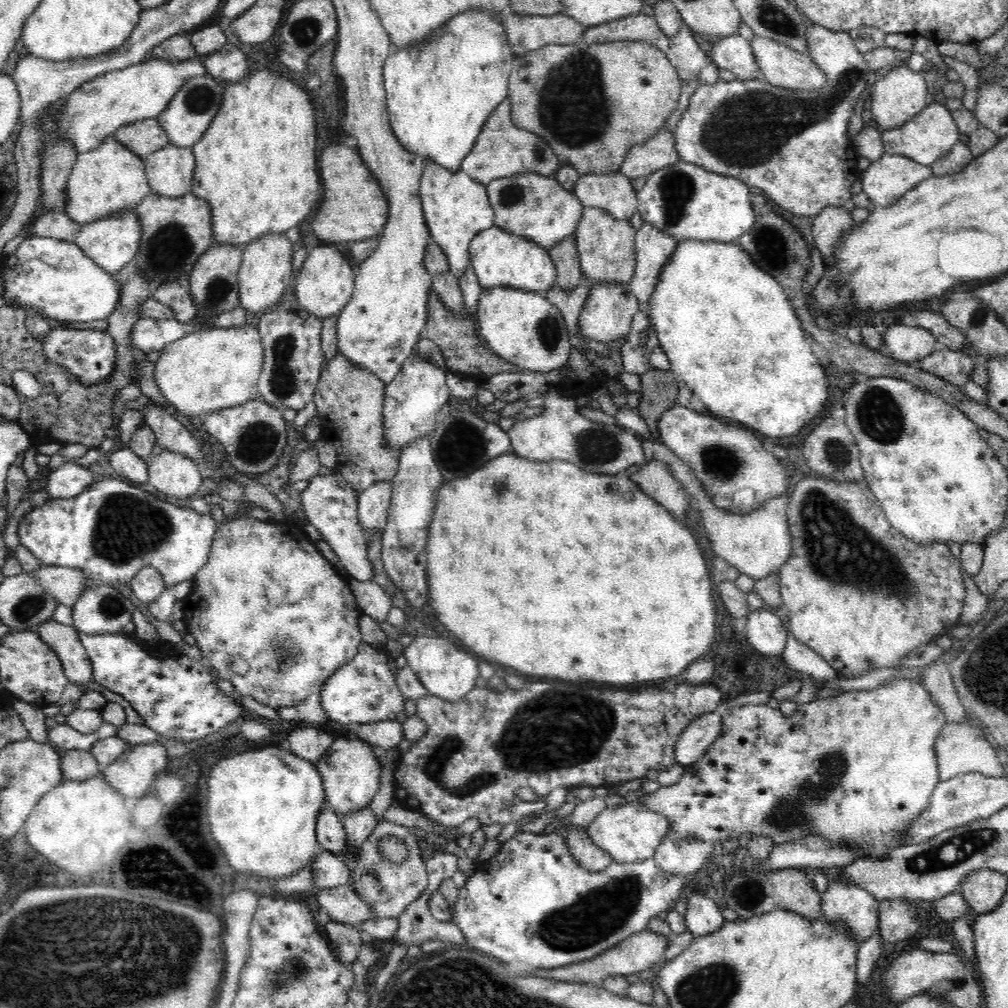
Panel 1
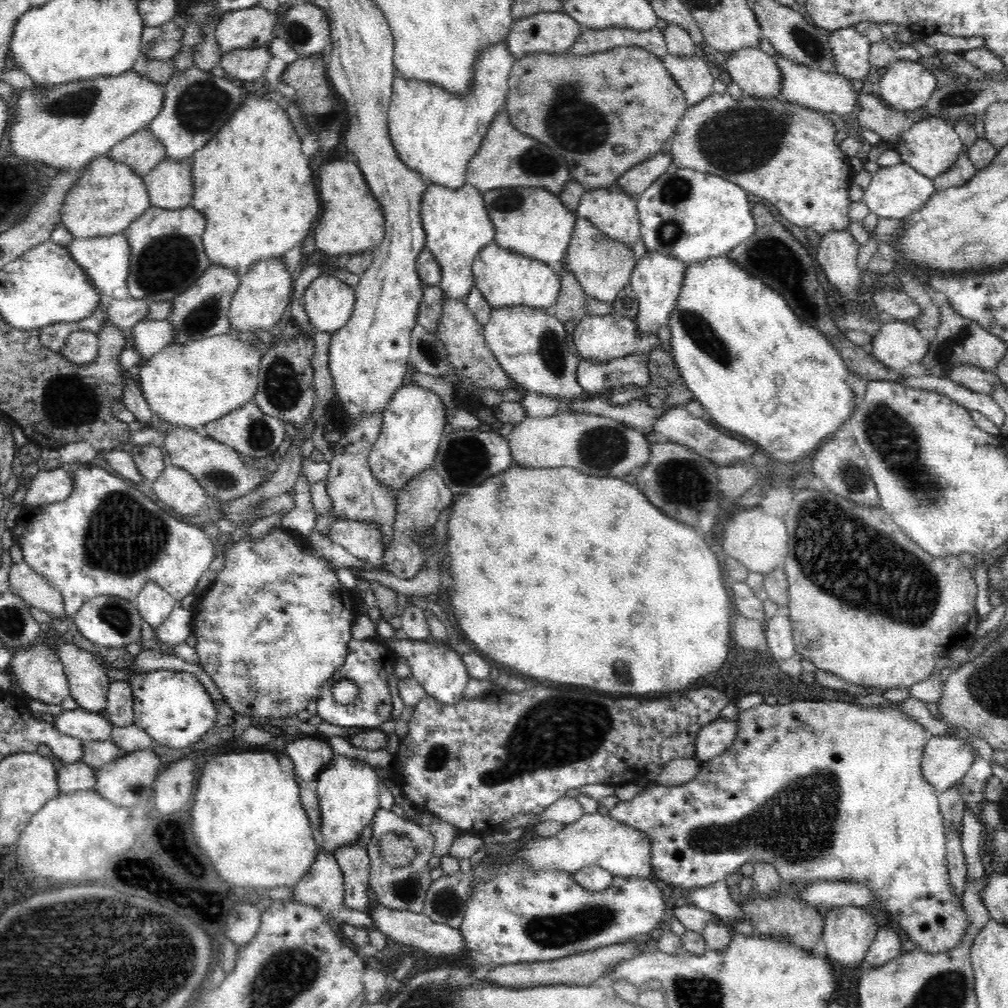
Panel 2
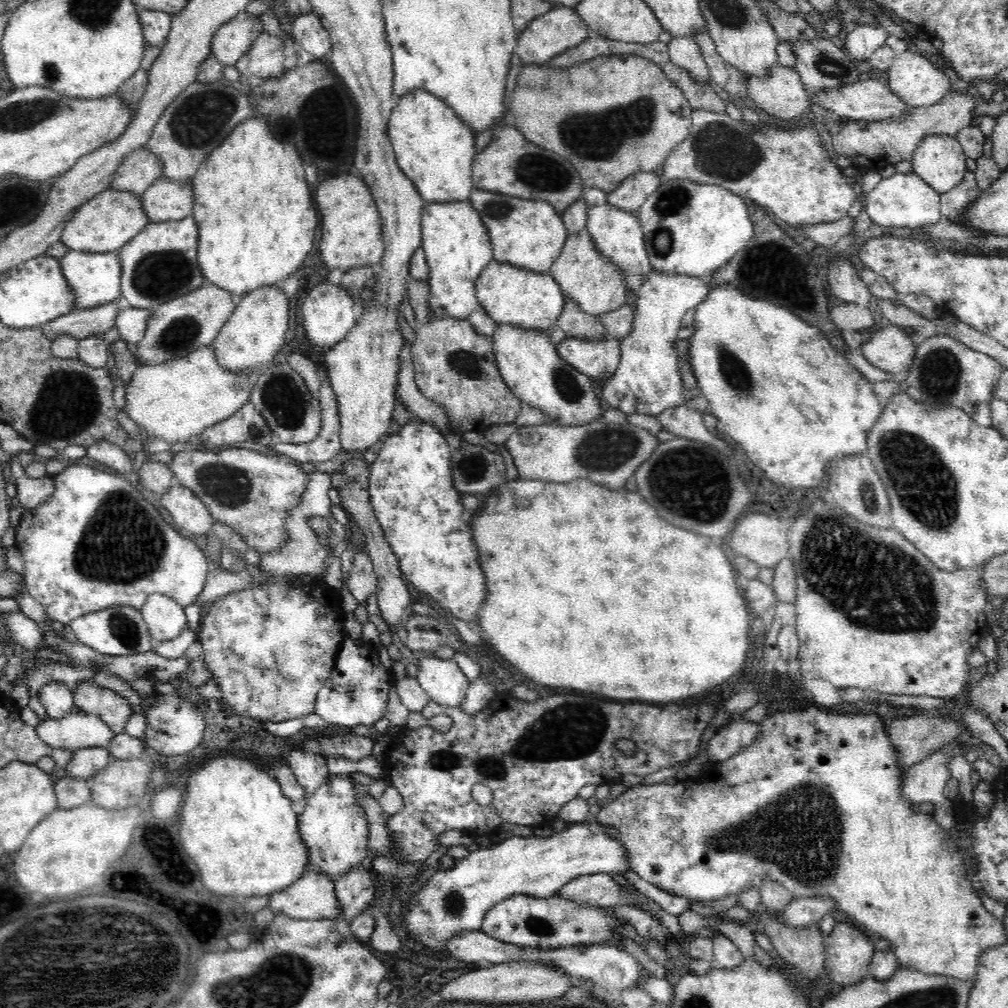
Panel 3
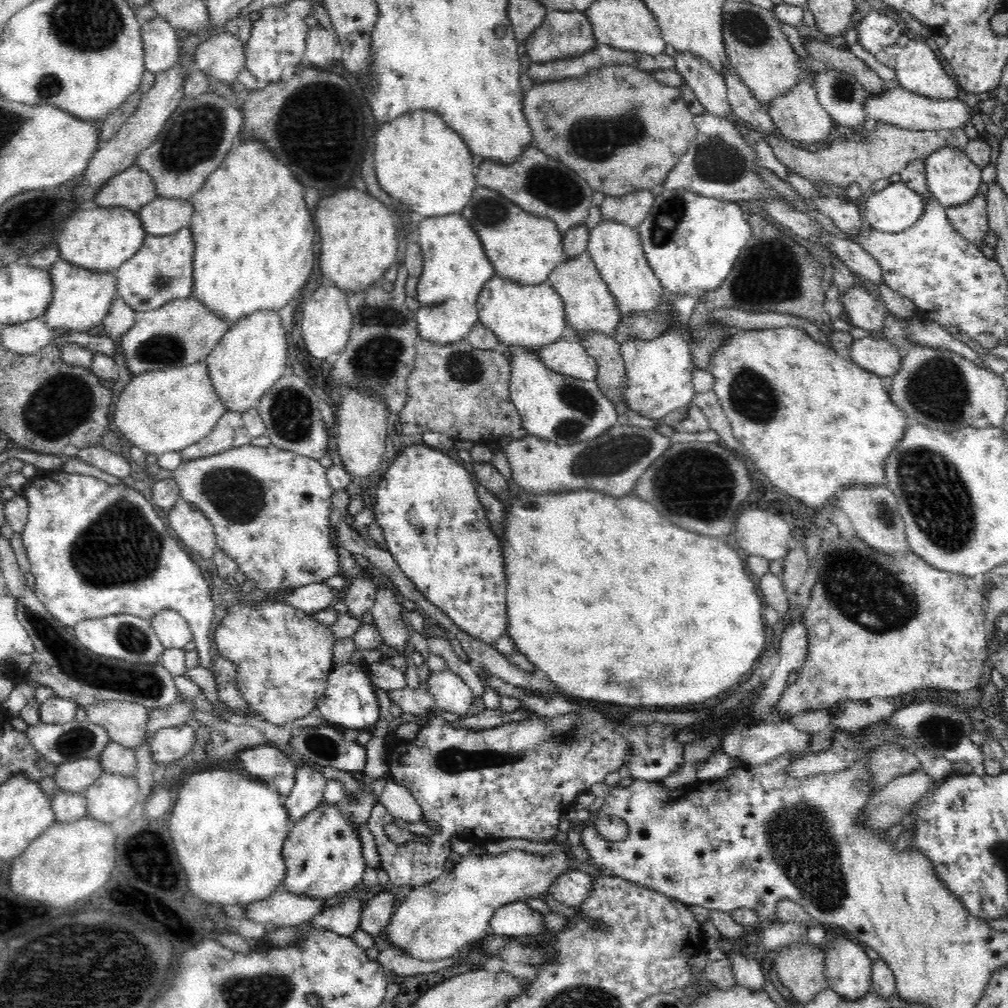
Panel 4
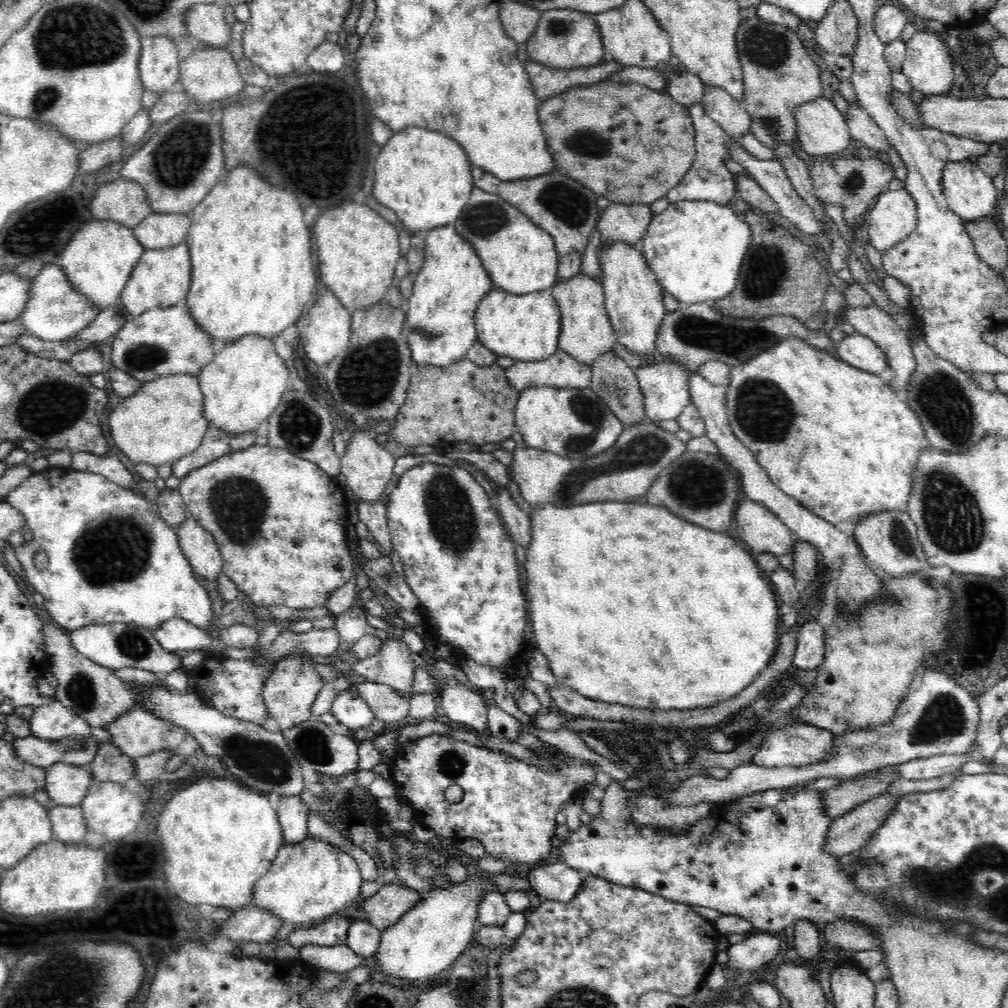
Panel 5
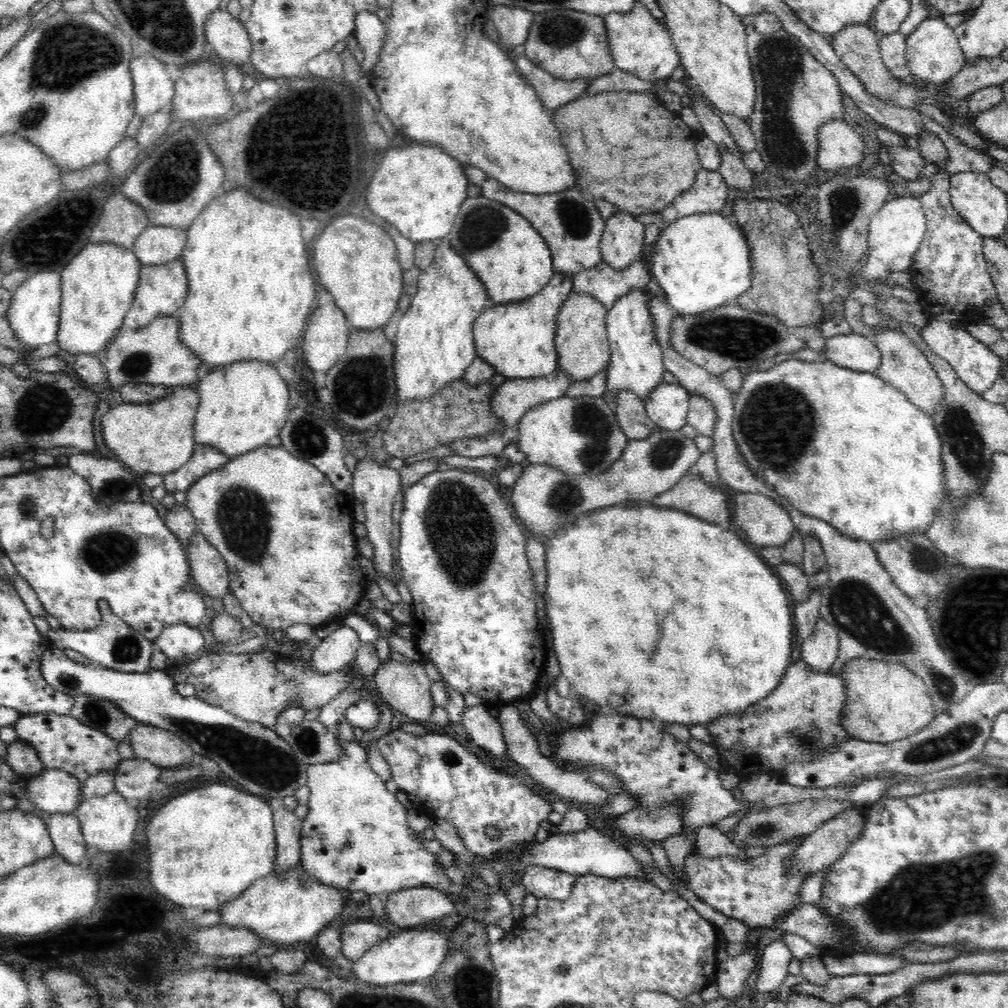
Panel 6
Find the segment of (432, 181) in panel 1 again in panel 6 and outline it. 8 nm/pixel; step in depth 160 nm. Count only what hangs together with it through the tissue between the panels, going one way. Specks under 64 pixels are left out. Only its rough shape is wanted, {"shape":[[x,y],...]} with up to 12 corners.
{"shape":[[448,243],[393,340],[395,406],[477,357],[483,282]]}

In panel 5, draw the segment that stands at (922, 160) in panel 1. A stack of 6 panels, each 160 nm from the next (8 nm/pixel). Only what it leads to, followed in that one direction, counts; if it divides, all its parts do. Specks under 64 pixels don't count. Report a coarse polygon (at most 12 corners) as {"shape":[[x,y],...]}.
{"shape":[[974,160],[948,163],[948,206],[965,223],[994,216],[993,179]]}

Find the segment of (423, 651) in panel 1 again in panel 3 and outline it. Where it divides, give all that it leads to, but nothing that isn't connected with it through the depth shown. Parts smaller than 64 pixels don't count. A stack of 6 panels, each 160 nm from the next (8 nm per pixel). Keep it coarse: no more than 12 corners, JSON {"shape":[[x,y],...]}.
{"shape":[[432,654],[417,679],[432,700],[461,706],[471,682],[458,664]]}

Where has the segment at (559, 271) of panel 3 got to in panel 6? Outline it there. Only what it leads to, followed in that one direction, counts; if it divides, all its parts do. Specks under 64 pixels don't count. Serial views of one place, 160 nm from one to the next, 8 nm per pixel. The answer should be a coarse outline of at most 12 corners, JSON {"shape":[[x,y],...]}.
{"shape":[[571,292],[557,316],[558,368],[572,384],[611,359],[608,309]]}

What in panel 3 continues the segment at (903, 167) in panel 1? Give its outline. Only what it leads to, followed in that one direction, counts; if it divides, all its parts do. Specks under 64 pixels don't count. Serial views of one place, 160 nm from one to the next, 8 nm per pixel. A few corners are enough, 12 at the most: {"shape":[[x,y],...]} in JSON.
{"shape":[[896,173],[868,194],[877,226],[940,222],[940,195],[920,176]]}

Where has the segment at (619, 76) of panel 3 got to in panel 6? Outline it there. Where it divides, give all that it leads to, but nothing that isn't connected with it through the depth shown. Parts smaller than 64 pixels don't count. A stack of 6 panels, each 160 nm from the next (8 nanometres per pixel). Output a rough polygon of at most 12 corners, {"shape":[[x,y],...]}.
{"shape":[[648,93],[550,112],[580,188],[634,215],[692,188],[696,133]]}

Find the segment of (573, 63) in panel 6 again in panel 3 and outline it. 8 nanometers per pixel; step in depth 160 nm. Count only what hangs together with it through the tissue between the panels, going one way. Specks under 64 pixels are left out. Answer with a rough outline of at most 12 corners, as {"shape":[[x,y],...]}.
{"shape":[[555,6],[519,33],[514,53],[543,64],[591,36],[575,9]]}

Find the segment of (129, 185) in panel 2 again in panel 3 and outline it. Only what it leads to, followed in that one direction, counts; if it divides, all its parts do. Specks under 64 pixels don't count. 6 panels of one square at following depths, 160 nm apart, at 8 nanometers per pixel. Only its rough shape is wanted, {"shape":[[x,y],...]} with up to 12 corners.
{"shape":[[108,188],[66,222],[69,251],[118,253],[146,228],[140,196]]}

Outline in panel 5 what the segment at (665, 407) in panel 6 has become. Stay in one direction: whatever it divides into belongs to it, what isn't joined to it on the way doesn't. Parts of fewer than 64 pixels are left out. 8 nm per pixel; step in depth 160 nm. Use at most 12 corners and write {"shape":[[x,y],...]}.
{"shape":[[685,364],[635,369],[648,421],[677,420],[691,402]]}

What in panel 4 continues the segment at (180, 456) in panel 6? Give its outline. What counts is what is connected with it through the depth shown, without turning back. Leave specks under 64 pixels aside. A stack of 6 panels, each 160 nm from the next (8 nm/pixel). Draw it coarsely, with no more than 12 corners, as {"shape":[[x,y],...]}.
{"shape":[[206,361],[133,376],[114,424],[181,452],[227,411]]}

